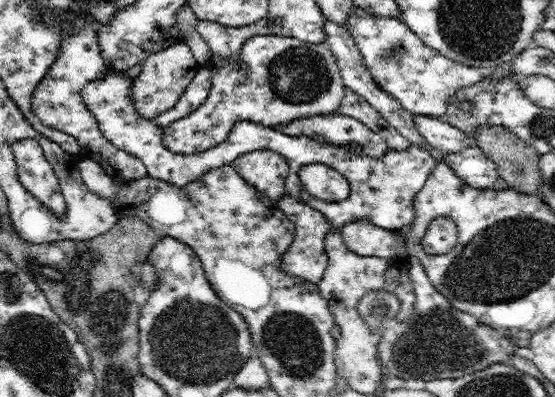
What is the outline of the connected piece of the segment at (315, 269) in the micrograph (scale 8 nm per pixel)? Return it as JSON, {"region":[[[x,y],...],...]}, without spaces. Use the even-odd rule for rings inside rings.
{"region":[[[288,194],[279,198],[278,203],[295,227],[294,240],[290,248],[282,254],[280,265],[282,265],[284,271],[288,272],[288,275],[302,277],[317,284],[324,276],[328,262],[328,253],[325,251],[325,238],[329,233],[330,225],[325,218],[325,214]]]}

